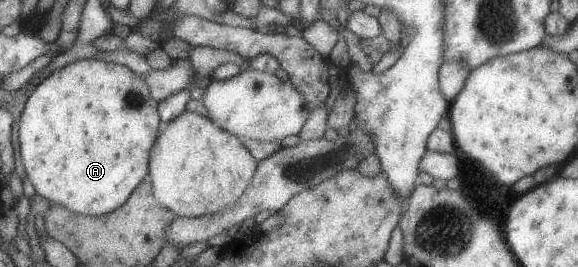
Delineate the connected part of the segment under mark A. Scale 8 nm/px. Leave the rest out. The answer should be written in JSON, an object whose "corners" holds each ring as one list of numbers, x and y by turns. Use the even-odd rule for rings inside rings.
{"corners":[[84,58,55,70,31,91,21,113,23,116,21,137,19,137,21,139,21,151,23,151,25,165,27,165,27,175,33,181,33,185,37,187,37,193,43,195,45,199,49,199,52,204,63,205,67,209,91,217,107,215,107,213,119,209,121,205,125,205,133,191,141,183,147,181,147,177,150,175,151,152,164,128,157,107,159,107,159,103,153,97,145,76,131,71,129,67,98,59]]}

